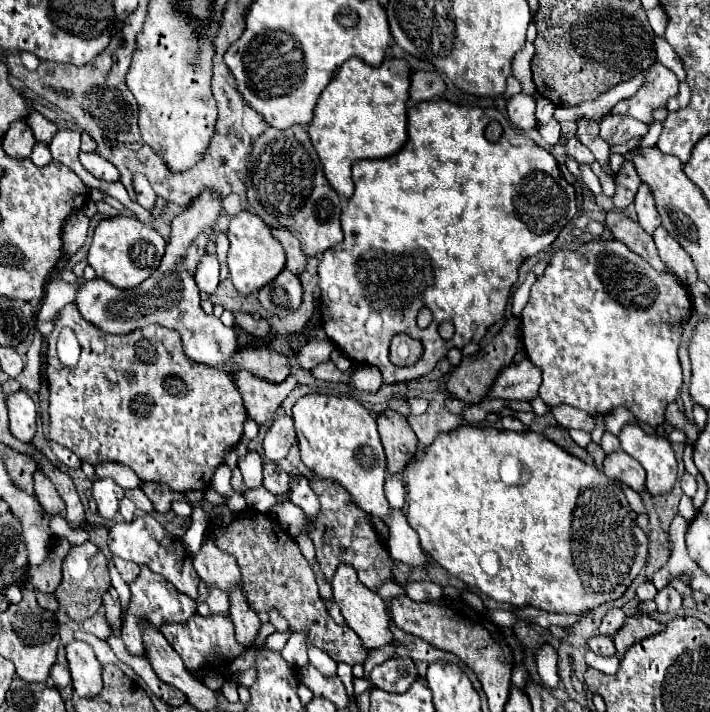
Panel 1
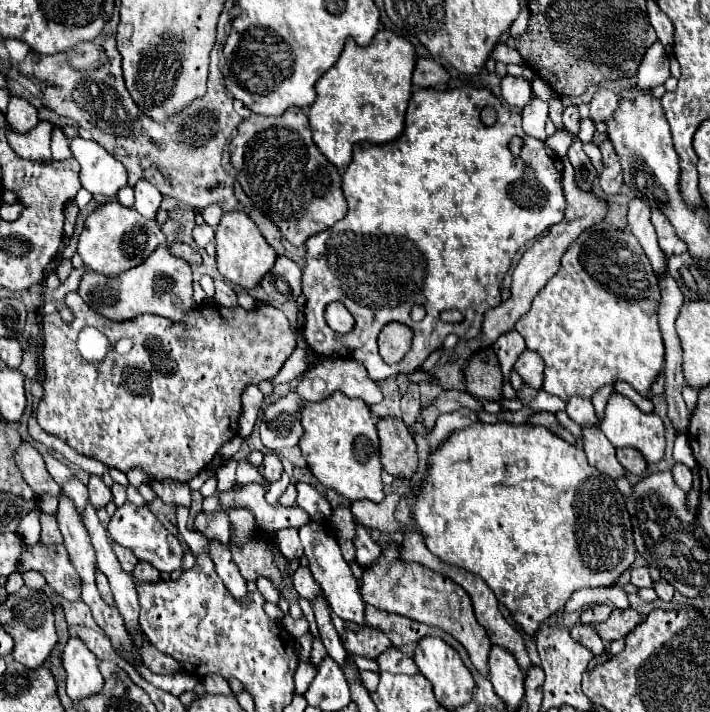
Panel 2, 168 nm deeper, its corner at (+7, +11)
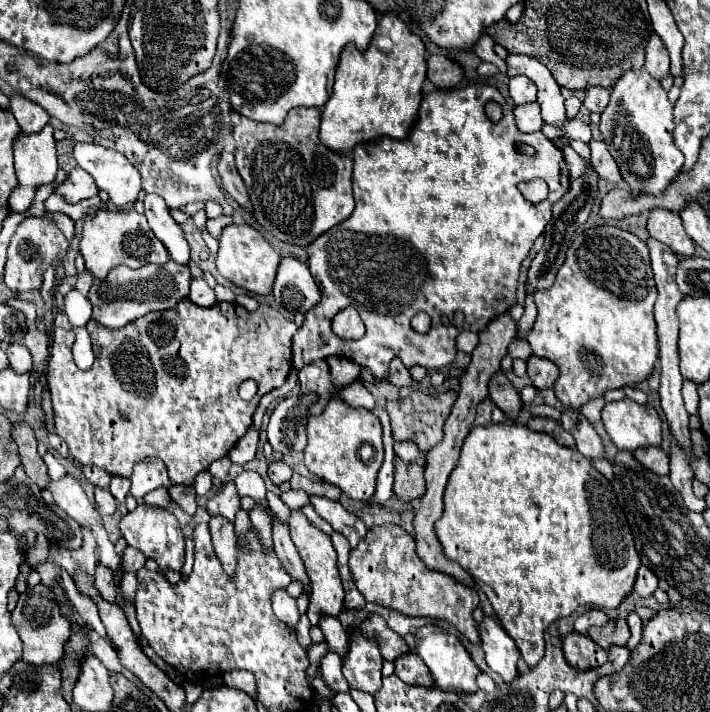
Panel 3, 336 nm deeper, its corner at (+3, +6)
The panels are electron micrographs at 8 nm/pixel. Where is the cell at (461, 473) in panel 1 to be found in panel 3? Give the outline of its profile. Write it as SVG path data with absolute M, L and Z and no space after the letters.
M502 422L502 424L488 424L488 426L476 426L466 436L466 442L462 444L460 460L456 468L450 474L446 492L444 492L444 514L436 522L436 534L444 548L444 556L458 562L478 584L478 588L488 596L498 620L502 622L504 630L514 638L522 658L528 666L536 666L540 658L544 656L544 632L548 626L564 616L570 616L578 606L592 604L596 608L618 608L620 602L634 590L636 572L640 566L640 558L634 548L634 538L630 532L630 526L624 518L622 508L616 502L616 496L612 492L612 486L608 478L604 478L590 462L584 458L576 448L560 446L550 434L534 432L528 426L520 422Z

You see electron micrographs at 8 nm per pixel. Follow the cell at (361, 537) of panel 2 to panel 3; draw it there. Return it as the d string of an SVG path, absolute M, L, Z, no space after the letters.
M312 496L312 506L314 510L342 536L346 536L350 540L350 546L356 548L358 542L366 536L366 524L352 512L344 510L344 506L340 502L328 500L328 498L320 498L320 496Z

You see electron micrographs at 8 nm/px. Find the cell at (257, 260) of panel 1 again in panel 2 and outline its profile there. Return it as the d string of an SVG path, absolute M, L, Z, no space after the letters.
M230 211L222 215L222 221L216 229L216 261L218 271L228 283L240 285L242 289L254 289L272 269L276 257L276 251L268 245L268 241L256 229L254 221L244 211Z

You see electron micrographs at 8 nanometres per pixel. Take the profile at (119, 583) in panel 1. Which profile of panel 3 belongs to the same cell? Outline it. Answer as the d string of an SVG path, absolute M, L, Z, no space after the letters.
M46 452L44 462L46 462L46 466L48 466L48 474L50 474L50 478L52 478L52 480L62 478L62 476L66 474L66 468L64 468L56 458L54 458L54 454L52 454L52 452Z

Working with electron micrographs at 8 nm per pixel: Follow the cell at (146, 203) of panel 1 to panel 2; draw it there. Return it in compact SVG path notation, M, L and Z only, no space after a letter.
M140 179L134 185L134 195L136 195L134 209L140 211L146 219L154 219L156 217L156 211L160 207L160 201L162 201L160 191L154 185L150 185L146 179Z

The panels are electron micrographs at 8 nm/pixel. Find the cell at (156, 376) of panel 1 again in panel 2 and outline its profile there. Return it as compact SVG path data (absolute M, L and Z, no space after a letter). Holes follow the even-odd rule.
M72 291L64 297L64 303L66 307L72 311L74 319L72 323L64 323L60 319L58 313L52 313L52 315L44 315L42 319L42 331L44 331L44 343L42 343L42 357L44 357L44 371L46 371L46 379L44 379L44 395L42 395L42 401L36 409L36 419L38 419L38 425L48 431L50 435L56 435L58 439L62 439L64 443L68 443L72 449L76 449L78 453L82 455L88 455L88 457L94 457L98 461L102 461L104 465L108 467L116 467L120 471L128 471L132 467L138 467L142 469L146 475L154 477L154 479L174 479L174 481L180 481L180 483L188 483L192 477L196 477L196 473L208 469L208 465L212 463L214 455L220 451L220 447L234 439L238 435L238 417L240 417L240 395L244 391L244 385L250 385L250 383L262 383L266 379L272 379L280 367L284 365L284 361L292 355L292 351L296 349L296 331L290 329L288 325L288 319L282 311L278 311L276 307L272 305L262 305L262 307L256 307L252 311L246 311L242 307L236 307L236 309L226 309L218 303L210 303L210 305L204 305L194 309L188 319L178 325L178 323L172 323L168 321L166 317L160 317L160 315L138 315L130 321L122 321L122 323L116 323L116 321L110 321L98 313L94 313L84 301L82 297ZM82 327L96 327L100 329L108 341L110 341L110 351L108 355L102 359L102 363L94 365L94 363L88 363L80 357L78 349L76 349L76 339L78 339L78 333Z

